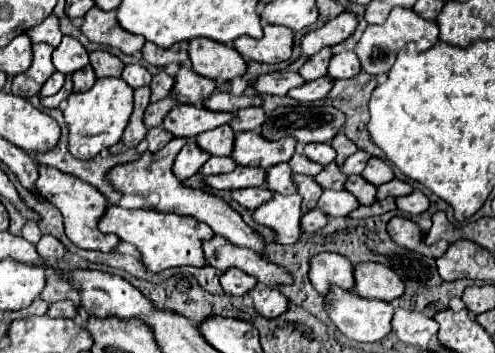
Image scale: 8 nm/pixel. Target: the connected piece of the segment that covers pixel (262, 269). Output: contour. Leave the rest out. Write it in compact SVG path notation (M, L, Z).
M214 236L212 240L206 240L204 254L210 266L222 272L228 268L240 268L242 272L254 276L258 282L266 286L288 286L294 282L294 278L286 268L272 264L254 250L234 246L222 236Z

